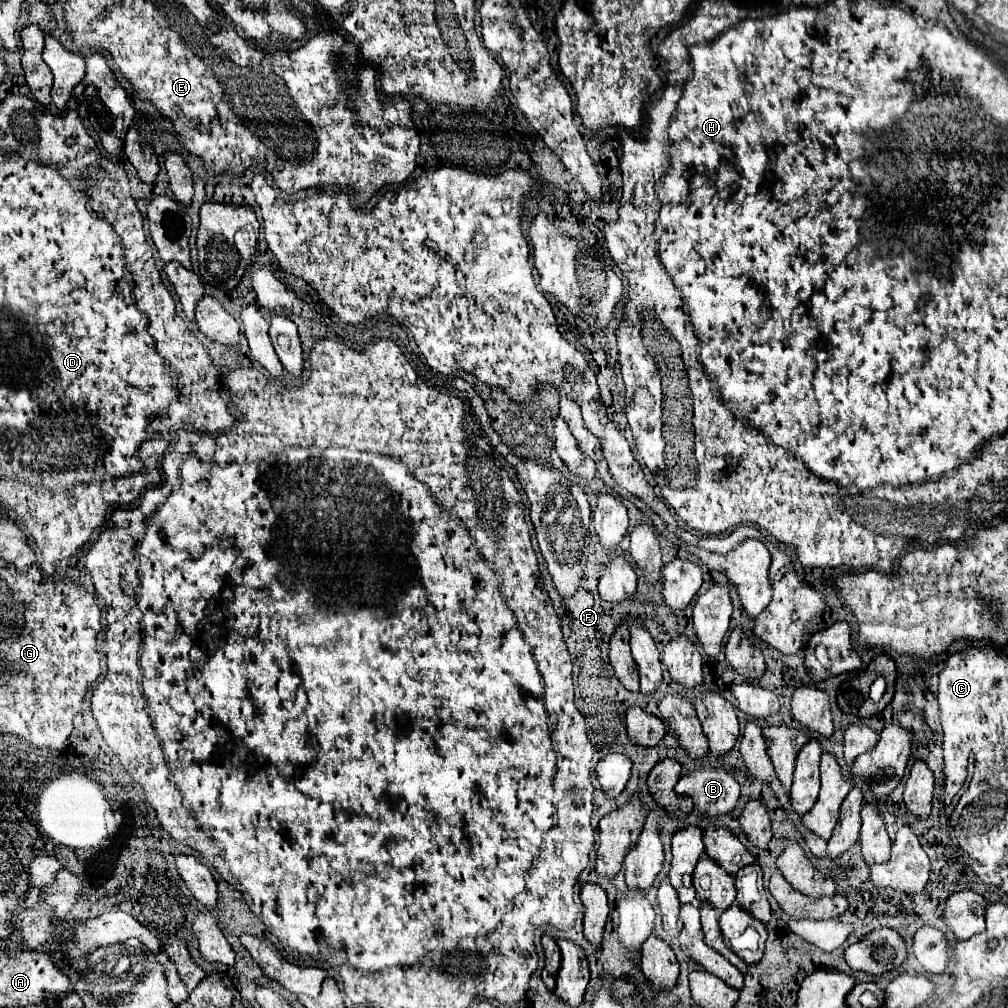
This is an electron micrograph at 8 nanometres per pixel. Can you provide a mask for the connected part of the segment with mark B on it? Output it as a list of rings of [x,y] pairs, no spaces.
[[[694,768],[676,784],[676,794],[690,796],[702,816],[722,816],[736,808],[740,784],[724,768]]]

